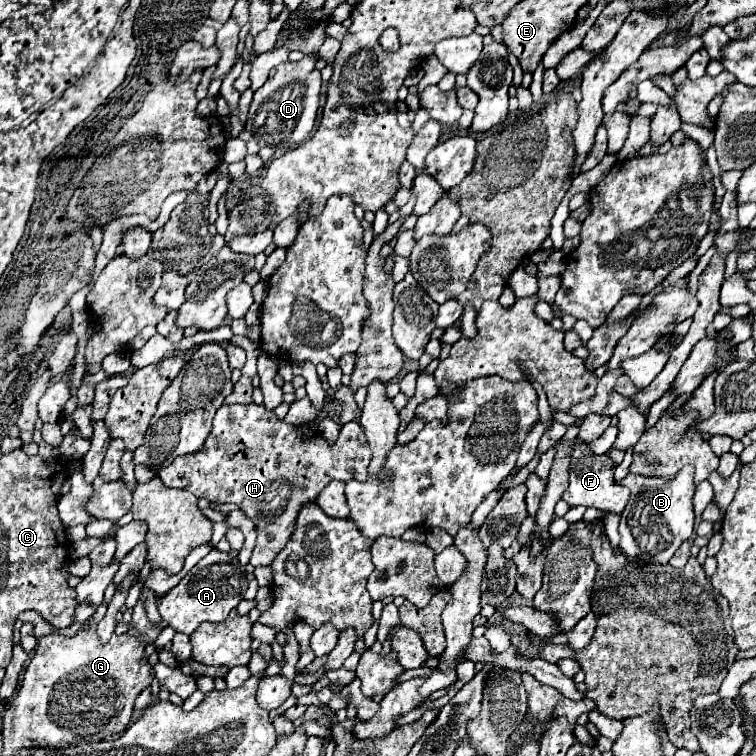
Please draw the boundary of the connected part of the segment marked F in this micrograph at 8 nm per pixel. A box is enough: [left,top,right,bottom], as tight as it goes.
[562,442,628,512]

